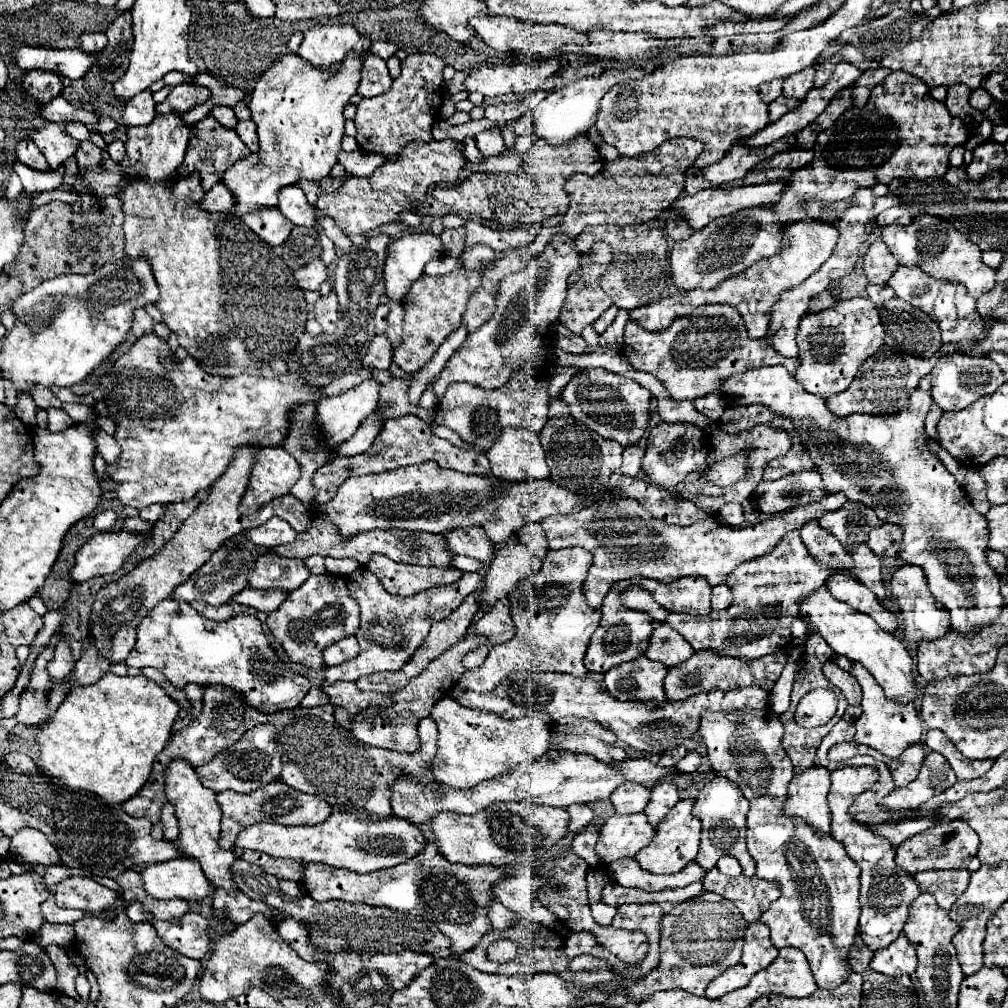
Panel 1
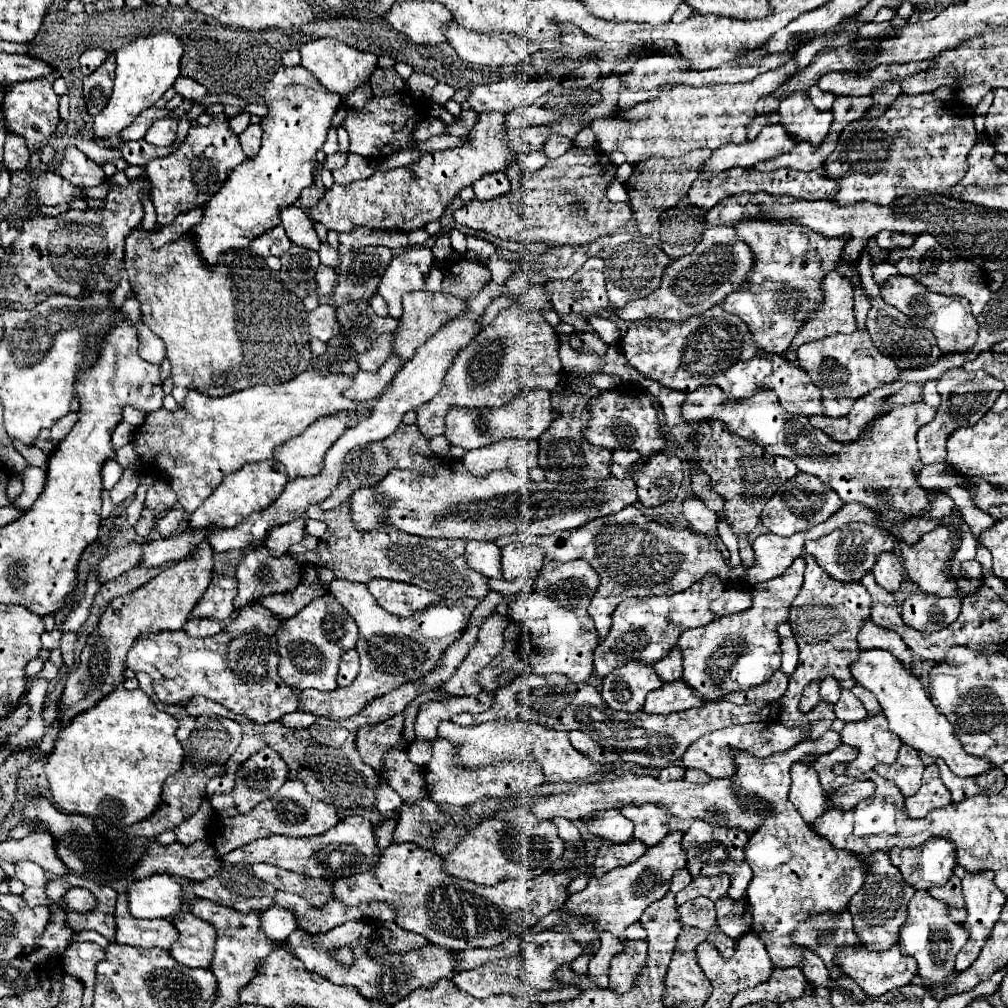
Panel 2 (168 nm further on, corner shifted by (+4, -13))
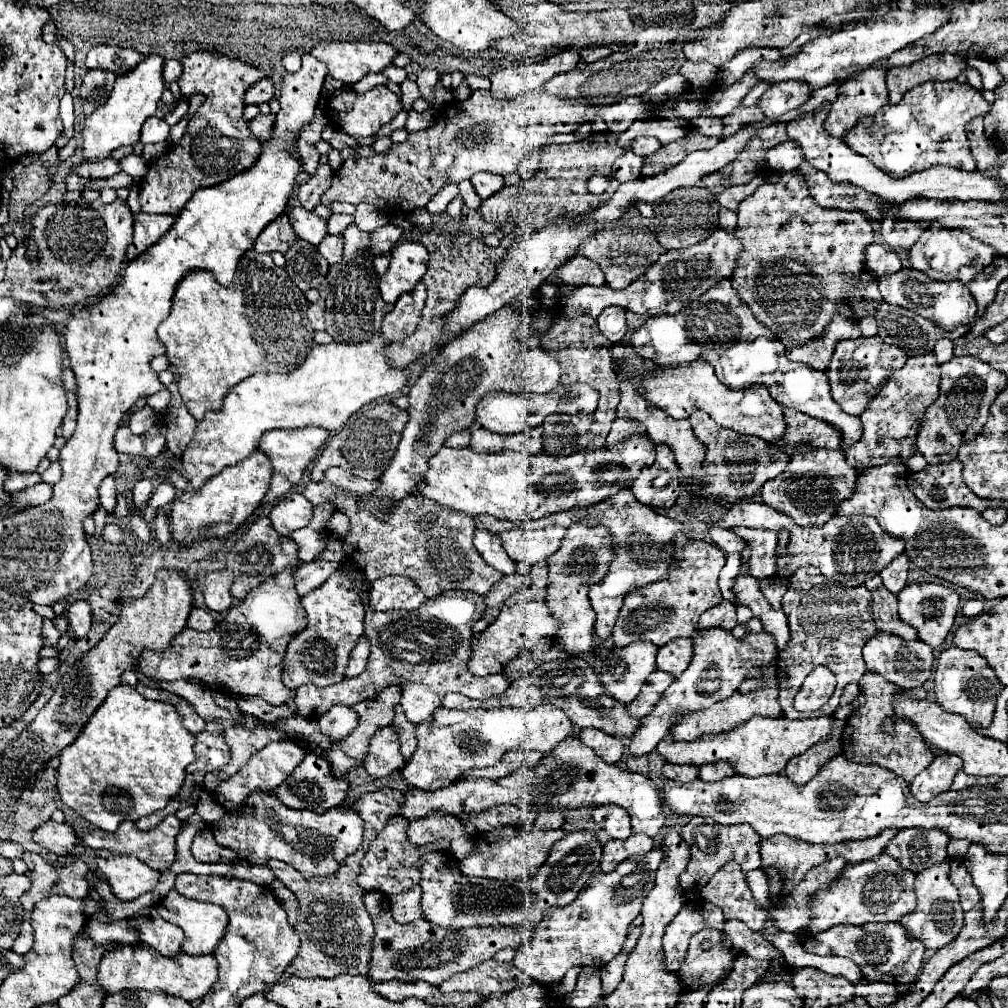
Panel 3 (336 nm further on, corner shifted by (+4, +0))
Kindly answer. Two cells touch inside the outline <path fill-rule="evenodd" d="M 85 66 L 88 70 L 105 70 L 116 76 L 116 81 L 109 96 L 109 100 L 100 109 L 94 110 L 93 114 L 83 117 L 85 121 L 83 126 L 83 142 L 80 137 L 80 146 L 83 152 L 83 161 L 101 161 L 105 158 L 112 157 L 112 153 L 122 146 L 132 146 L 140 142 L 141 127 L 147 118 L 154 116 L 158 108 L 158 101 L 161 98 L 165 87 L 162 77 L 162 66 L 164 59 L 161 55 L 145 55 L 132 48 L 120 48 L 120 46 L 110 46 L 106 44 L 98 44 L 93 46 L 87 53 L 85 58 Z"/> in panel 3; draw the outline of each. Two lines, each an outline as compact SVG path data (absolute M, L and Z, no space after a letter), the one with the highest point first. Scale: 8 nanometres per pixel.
M98 44L93 46L85 58L85 66L88 70L105 70L116 77L127 74L134 66L148 58L148 55L132 50L132 48L120 48Z
M150 54L148 58L134 66L127 74L116 77L116 81L109 96L109 100L100 109L94 110L93 114L83 117L83 142L80 137L80 146L83 152L83 161L101 161L112 157L112 153L122 146L132 146L140 142L141 127L147 118L154 116L158 108L158 101L161 98L165 87L162 77L162 66L164 59L161 55Z

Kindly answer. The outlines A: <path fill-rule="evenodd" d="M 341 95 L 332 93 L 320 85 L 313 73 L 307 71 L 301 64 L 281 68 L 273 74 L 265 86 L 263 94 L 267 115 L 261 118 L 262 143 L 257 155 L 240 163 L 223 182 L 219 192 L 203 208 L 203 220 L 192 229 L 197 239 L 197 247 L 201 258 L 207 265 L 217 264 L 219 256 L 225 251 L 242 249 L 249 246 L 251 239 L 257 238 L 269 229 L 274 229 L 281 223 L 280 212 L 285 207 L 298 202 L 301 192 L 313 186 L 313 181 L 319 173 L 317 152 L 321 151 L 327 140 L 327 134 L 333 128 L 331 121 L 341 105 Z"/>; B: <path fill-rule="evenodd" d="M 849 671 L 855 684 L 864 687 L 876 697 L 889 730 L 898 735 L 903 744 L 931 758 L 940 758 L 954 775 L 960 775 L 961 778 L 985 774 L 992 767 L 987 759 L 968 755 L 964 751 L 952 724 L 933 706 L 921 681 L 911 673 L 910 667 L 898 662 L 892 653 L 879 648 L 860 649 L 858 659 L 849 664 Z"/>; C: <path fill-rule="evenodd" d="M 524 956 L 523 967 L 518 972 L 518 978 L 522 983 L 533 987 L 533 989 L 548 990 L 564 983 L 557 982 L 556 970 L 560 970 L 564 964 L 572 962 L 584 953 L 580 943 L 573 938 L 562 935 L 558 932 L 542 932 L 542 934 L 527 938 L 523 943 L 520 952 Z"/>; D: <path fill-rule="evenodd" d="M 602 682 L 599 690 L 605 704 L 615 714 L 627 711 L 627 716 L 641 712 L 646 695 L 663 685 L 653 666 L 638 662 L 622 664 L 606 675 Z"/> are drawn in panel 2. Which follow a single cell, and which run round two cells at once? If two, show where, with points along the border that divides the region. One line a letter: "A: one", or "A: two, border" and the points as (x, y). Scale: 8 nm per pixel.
A: one
B: one
C: one
D: one

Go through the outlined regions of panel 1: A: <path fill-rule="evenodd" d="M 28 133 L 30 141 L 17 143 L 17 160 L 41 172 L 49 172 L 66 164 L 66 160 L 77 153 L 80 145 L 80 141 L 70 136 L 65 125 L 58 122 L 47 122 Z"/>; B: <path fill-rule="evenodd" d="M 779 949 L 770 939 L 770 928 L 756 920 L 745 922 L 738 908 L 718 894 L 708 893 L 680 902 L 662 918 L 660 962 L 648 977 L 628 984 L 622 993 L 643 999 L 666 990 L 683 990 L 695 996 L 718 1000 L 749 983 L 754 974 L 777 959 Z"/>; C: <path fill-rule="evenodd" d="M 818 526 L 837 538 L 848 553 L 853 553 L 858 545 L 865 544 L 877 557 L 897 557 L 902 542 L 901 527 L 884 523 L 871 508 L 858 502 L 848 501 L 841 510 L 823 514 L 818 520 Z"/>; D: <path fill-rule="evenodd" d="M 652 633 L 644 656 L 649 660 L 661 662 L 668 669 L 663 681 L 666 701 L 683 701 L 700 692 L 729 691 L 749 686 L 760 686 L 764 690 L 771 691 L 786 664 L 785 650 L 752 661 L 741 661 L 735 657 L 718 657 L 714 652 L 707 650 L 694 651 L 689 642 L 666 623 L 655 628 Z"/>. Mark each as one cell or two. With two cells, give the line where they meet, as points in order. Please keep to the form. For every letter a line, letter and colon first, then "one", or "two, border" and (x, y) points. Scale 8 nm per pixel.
A: two, border (31, 140), (42, 154), (51, 168)
B: two, border (748, 923), (741, 935), (741, 954), (738, 962), (717, 975), (706, 986), (705, 995)
C: two, border (883, 523), (868, 534), (865, 544)
D: two, border (694, 651), (679, 664), (672, 665), (668, 669)

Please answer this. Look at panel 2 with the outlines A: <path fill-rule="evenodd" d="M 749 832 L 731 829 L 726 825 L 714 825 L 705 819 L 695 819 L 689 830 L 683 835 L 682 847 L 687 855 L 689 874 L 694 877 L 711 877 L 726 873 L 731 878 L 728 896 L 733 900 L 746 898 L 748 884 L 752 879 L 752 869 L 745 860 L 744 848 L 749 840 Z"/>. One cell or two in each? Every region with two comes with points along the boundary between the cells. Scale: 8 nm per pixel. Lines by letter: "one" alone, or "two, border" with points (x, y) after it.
A: one

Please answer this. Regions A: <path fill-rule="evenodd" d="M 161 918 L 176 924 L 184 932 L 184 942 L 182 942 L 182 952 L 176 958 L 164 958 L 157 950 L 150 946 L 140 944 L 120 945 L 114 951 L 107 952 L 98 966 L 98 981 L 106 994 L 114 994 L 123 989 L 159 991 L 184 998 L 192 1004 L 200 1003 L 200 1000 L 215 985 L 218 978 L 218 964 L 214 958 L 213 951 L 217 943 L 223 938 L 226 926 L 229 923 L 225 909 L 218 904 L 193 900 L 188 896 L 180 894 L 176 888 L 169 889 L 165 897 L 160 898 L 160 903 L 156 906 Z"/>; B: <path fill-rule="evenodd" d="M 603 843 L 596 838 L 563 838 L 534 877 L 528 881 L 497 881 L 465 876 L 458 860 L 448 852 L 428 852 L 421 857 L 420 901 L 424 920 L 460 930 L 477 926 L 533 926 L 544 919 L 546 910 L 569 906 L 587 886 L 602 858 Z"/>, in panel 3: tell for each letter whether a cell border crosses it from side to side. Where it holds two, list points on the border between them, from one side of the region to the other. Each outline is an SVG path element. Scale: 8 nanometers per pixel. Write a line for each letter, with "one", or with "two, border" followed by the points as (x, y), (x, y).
A: two, border (182, 952), (184, 951), (191, 955), (212, 953)
B: one

